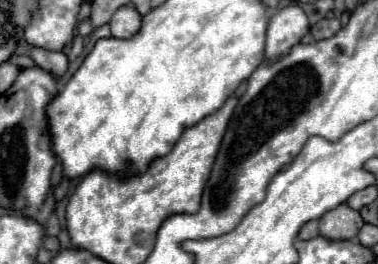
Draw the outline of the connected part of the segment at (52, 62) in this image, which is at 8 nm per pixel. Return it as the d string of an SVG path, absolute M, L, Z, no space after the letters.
M31 47L29 57L35 61L35 65L51 71L57 77L63 77L67 73L65 53L53 53L53 51L45 51L45 49L39 49L39 47Z

